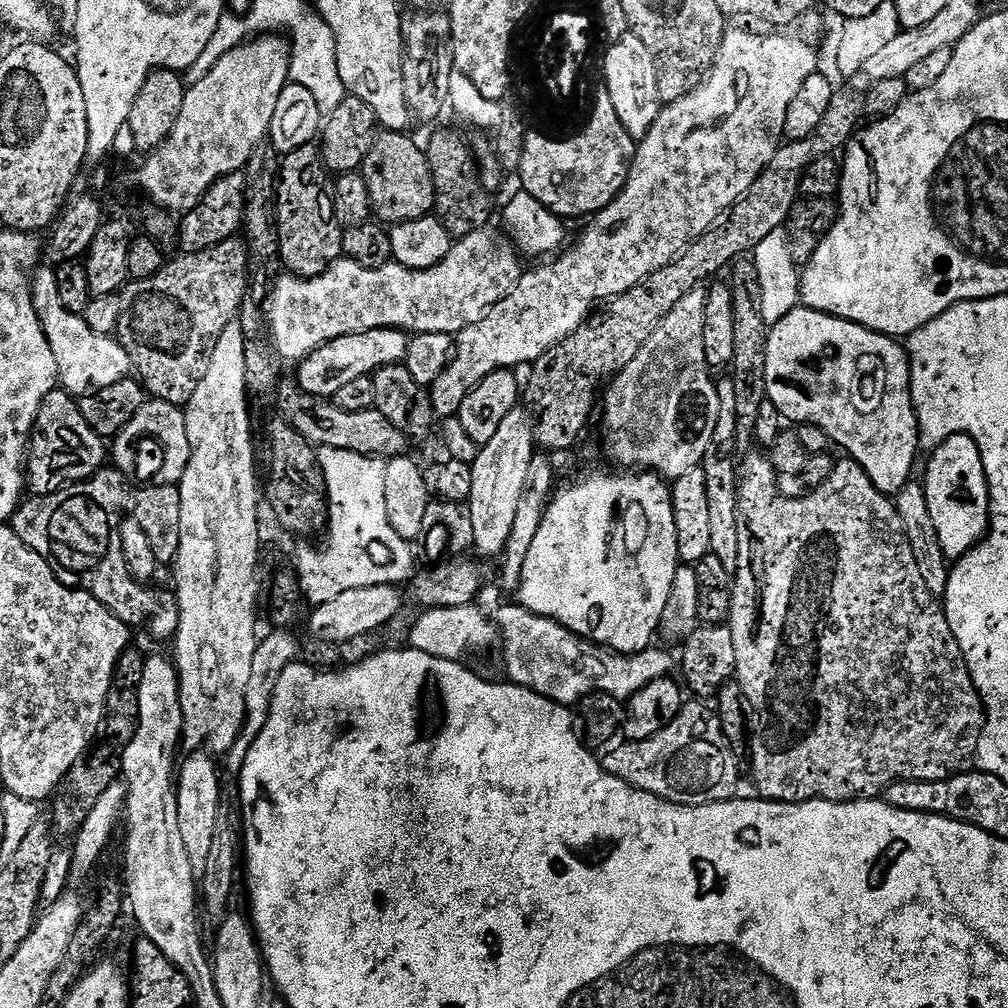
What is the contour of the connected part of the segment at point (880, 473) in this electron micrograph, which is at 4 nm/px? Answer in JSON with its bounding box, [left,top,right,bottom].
[767,306,920,494]

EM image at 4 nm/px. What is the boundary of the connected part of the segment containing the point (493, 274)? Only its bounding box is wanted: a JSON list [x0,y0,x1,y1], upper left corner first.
[268,226,522,362]

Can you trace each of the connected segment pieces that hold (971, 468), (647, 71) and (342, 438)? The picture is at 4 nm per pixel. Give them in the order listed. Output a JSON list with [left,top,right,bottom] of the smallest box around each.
[[922,436,990,558],[602,34,662,141],[279,379,409,461]]

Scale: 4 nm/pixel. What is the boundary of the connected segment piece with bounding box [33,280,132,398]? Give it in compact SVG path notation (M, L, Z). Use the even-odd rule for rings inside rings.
M48 280L42 285L39 283L33 291L33 300L43 333L54 353L55 365L58 366L57 379L67 393L83 398L129 377L132 370L129 355L119 341L113 337L96 335L82 316L68 312L59 300L59 292L53 281Z

